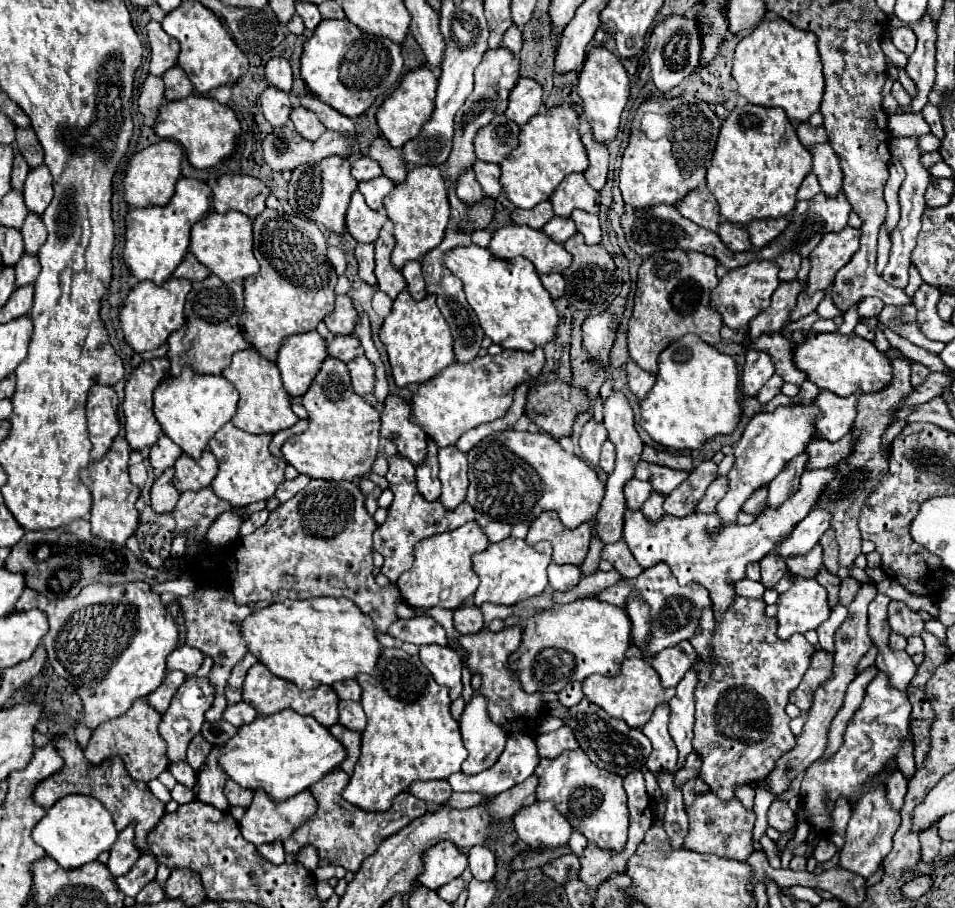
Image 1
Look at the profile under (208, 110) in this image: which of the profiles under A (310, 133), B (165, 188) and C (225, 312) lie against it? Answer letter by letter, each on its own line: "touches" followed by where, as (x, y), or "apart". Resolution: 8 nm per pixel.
A: apart
B: touches (176, 142)
C: apart

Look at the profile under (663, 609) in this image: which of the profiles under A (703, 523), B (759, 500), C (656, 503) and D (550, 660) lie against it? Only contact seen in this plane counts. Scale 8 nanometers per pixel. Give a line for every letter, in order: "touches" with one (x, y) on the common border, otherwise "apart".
A: touches (677, 580)
B: apart
C: apart
D: touches (608, 603)

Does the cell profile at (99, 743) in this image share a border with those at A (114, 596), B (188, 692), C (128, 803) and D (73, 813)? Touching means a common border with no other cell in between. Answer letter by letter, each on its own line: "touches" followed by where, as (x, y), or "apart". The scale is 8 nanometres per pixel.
A: touches (119, 716)
B: touches (163, 739)
C: touches (108, 759)
D: apart

